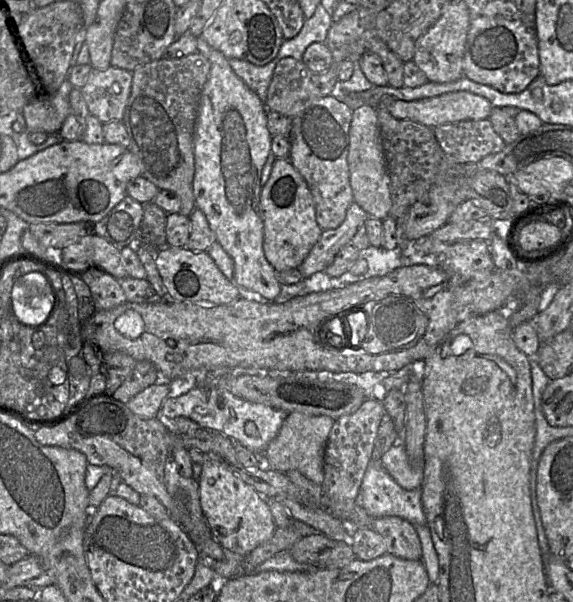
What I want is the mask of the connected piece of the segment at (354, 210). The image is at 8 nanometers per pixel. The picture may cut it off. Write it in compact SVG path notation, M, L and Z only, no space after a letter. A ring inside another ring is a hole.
M354 201L347 210L346 218L336 229L323 231L310 253L297 268L303 279L324 271L338 252L351 244L358 229L365 224L367 213Z

